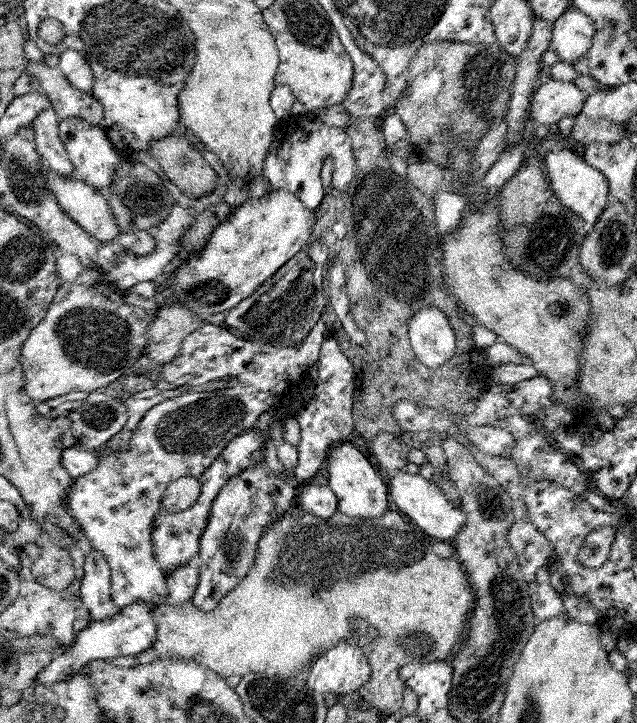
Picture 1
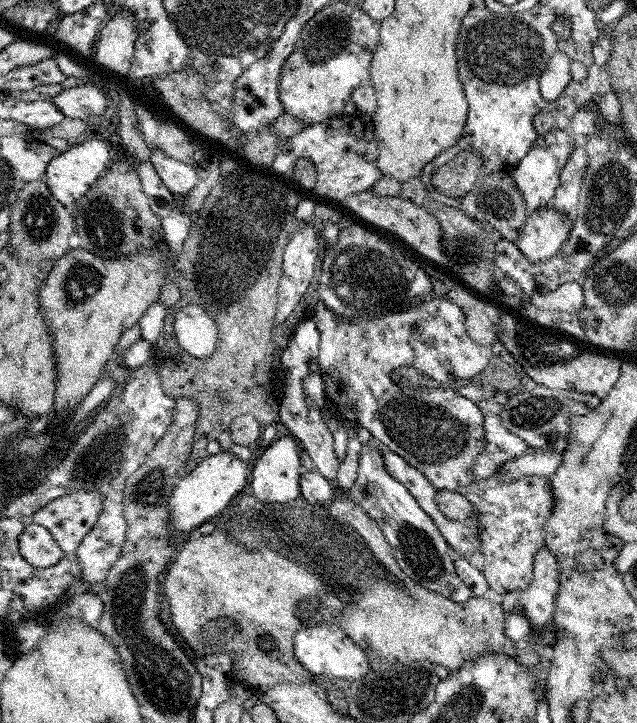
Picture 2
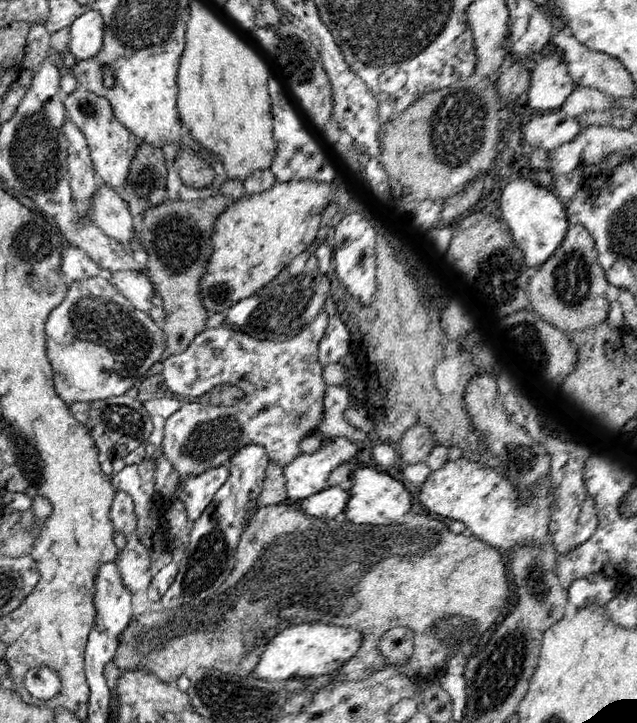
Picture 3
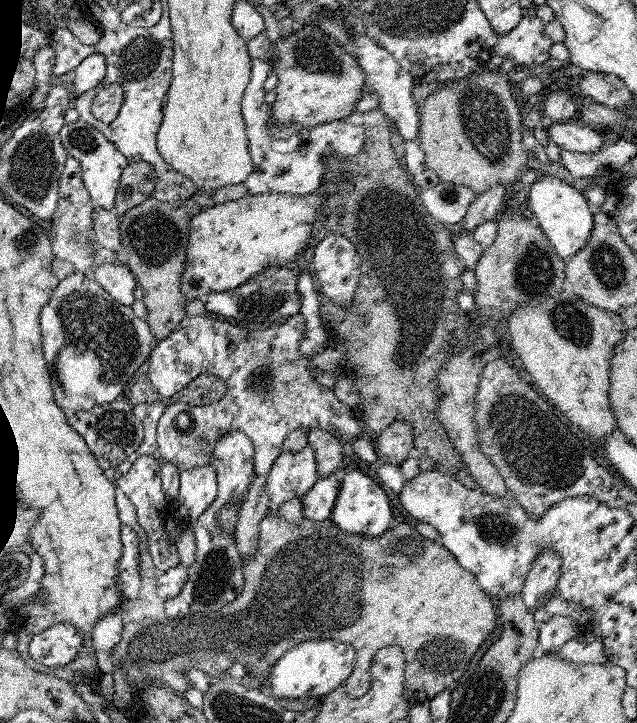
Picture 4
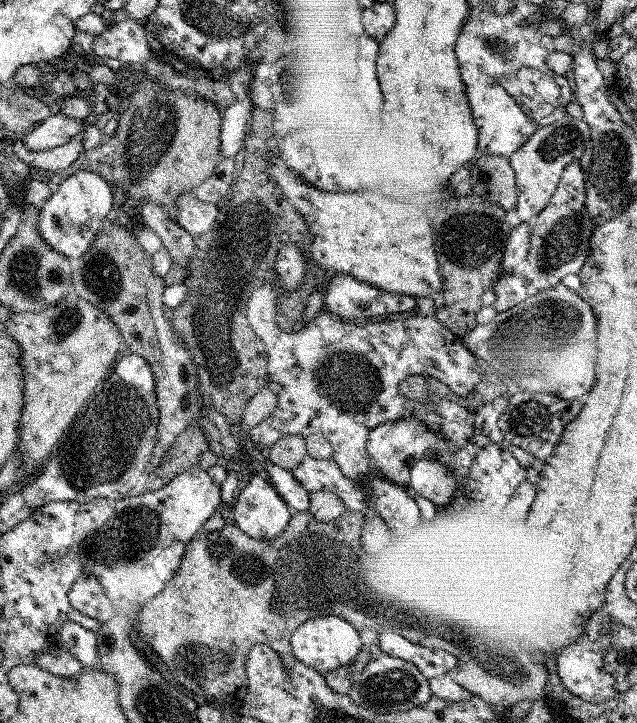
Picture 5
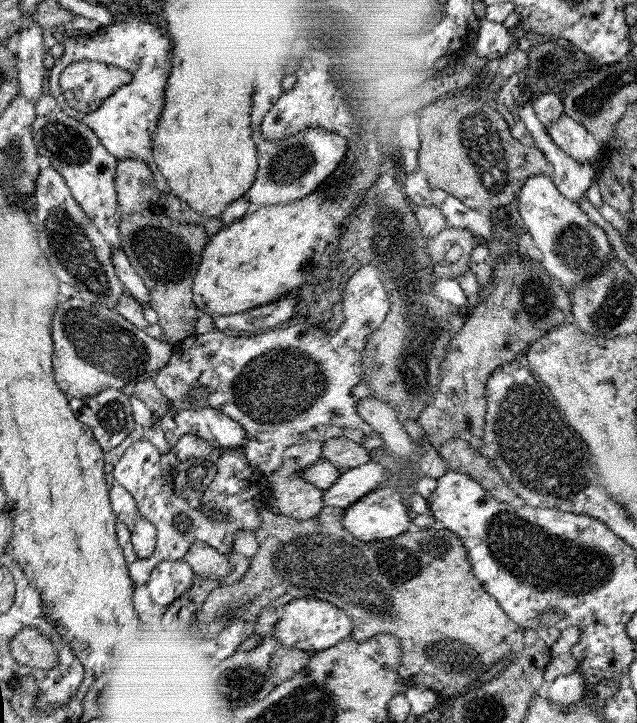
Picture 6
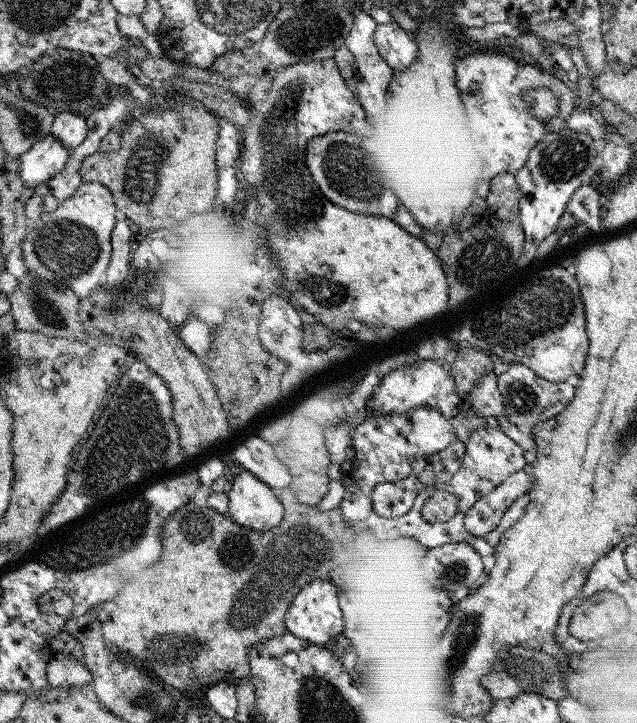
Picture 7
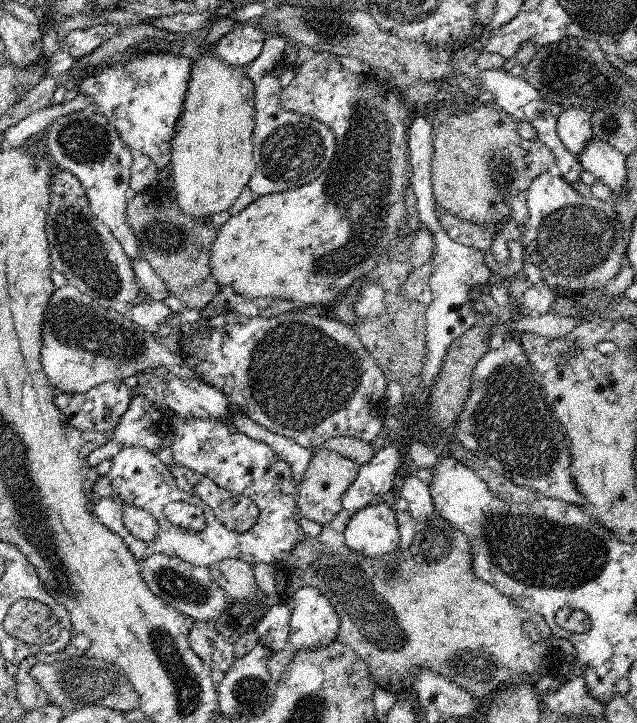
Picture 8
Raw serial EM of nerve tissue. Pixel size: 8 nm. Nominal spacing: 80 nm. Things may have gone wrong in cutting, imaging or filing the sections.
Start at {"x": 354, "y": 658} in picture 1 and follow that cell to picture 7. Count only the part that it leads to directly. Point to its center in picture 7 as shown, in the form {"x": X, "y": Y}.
{"x": 313, "y": 616}

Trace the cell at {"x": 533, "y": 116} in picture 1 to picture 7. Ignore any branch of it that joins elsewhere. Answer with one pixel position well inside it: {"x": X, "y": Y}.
{"x": 44, "y": 161}

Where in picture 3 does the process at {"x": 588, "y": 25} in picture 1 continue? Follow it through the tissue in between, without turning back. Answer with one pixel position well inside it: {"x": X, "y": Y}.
{"x": 550, "y": 88}

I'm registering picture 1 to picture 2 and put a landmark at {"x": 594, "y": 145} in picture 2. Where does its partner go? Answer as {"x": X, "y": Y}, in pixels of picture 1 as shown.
{"x": 32, "y": 125}

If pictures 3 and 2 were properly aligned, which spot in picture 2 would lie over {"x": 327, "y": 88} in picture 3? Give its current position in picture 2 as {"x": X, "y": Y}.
{"x": 284, "y": 74}

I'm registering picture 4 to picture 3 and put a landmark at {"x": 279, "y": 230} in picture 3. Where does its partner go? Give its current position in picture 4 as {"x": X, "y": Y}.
{"x": 252, "y": 235}

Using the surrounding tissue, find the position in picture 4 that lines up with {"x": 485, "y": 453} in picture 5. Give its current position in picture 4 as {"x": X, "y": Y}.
{"x": 151, "y": 459}

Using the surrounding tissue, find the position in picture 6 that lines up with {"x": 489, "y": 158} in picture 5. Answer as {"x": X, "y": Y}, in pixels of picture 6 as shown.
{"x": 138, "y": 164}

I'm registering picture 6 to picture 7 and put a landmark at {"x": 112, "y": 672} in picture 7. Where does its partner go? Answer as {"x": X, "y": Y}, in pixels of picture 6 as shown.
{"x": 521, "y": 692}

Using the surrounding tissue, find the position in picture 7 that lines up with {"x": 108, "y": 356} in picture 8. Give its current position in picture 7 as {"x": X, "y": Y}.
{"x": 517, "y": 335}

